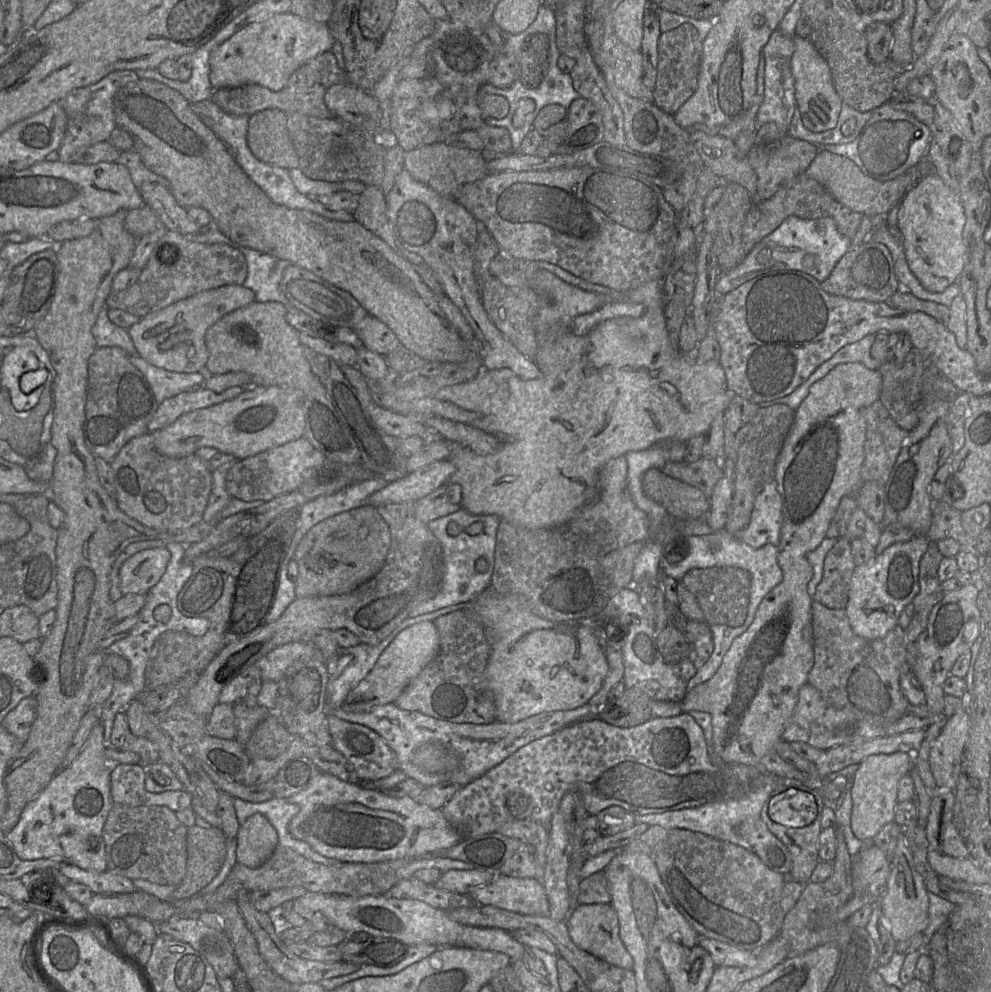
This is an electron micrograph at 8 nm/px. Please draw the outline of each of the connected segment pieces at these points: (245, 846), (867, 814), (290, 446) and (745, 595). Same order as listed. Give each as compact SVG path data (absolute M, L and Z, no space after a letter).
M255 813L240 825L236 841L236 862L249 868L258 868L274 852L278 835L265 816Z
M900 751L889 754L872 754L858 763L849 787L851 802L850 827L858 839L869 844L871 837L881 825L894 820L894 808L898 802L898 782L913 767L913 753Z
M301 437L254 456L236 460L226 475L226 489L231 497L243 501L268 502L280 495L297 490L305 476L325 461L324 455L306 438Z
M734 566L697 568L688 571L681 582L695 596L706 624L730 627L743 624L747 616L751 589L751 577L747 570Z

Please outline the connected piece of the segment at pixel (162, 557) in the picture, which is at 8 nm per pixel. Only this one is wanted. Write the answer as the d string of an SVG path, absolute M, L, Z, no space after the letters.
M166 547L138 551L120 567L120 590L126 594L145 594L164 575L171 553Z

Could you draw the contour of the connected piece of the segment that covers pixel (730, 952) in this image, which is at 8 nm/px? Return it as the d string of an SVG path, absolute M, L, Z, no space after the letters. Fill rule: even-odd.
M698 934L698 944L705 949L716 967L743 967L755 963L755 953Z

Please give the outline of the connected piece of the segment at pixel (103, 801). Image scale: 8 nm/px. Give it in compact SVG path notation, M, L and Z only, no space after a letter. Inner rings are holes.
M98 721L76 759L67 768L61 768L56 773L50 783L25 806L17 825L6 833L7 839L12 843L21 860L53 859L89 871L104 872L108 869L103 826L113 803L110 794L113 763L104 755L103 734L103 725Z

